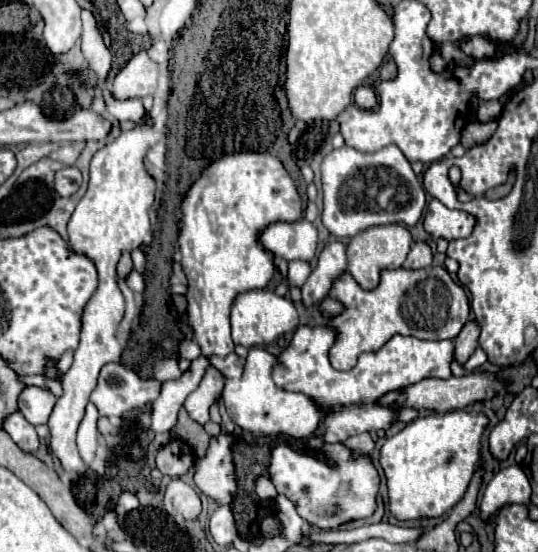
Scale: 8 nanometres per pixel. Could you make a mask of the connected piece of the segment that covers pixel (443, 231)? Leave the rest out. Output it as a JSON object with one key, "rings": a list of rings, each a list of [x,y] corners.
{"rings":[[[432,200],[426,208],[424,216],[424,230],[434,238],[446,238],[446,240],[456,240],[456,238],[466,238],[472,234],[476,220],[462,210],[450,210],[446,208],[440,200]]]}

